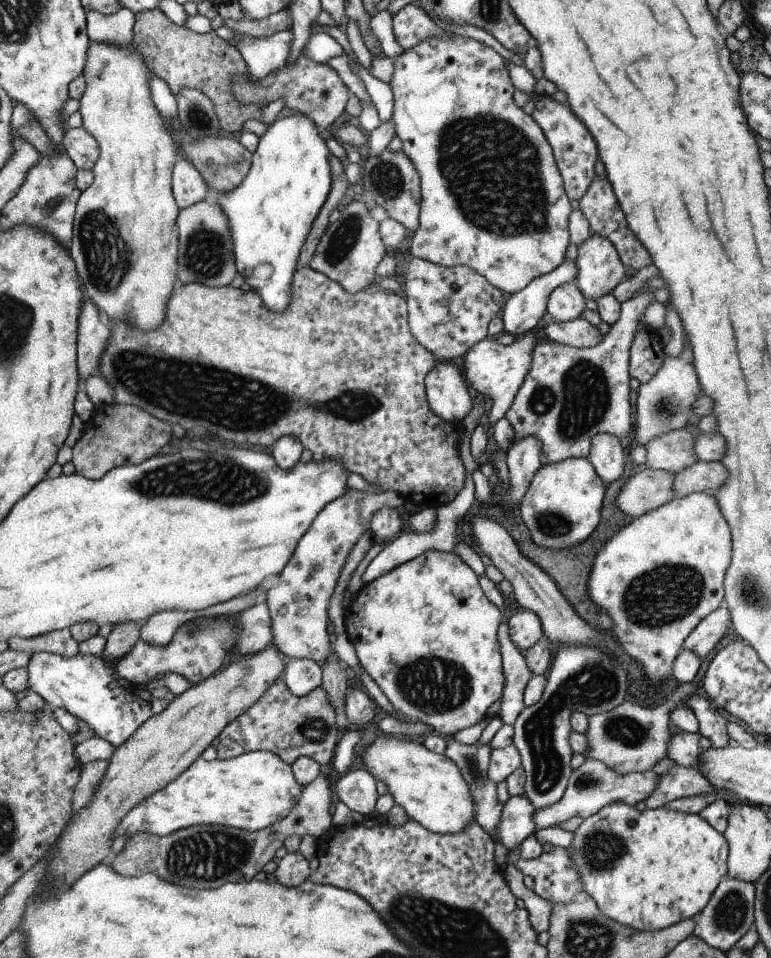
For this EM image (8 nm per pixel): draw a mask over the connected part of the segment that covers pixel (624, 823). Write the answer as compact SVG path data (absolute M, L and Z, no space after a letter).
M610 803L601 808L596 814L586 817L582 825L579 826L574 834L574 841L567 849L571 852L573 863L579 868L583 876L585 898L592 897L598 905L598 908L615 921L623 925L631 926L639 931L655 931L665 929L667 926L679 923L686 919L692 919L703 911L708 904L714 891L718 888L721 880L727 876L727 858L729 855L729 844L726 837L718 832L704 817L698 813L687 813L668 807L657 809L645 809L638 811L635 805L624 803Z

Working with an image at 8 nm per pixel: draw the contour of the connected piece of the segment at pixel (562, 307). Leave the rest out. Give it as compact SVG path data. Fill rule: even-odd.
M574 281L555 288L548 299L547 313L556 323L580 319L585 310L585 296Z

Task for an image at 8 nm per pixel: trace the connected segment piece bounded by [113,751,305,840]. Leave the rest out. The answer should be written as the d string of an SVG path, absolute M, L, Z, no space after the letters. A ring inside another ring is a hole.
M252 751L227 761L221 761L218 758L206 761L200 756L188 771L173 780L168 787L149 796L140 806L129 811L115 831L113 840L124 832L128 832L129 837L125 839L128 840L138 831L163 837L192 825L222 825L251 833L262 831L285 819L286 815L297 806L304 790L305 786L302 783L299 784L292 766L270 751Z

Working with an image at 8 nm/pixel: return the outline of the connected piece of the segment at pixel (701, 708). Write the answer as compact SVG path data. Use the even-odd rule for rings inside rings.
M690 695L683 705L692 709L699 722L699 733L712 740L712 747L727 747L729 734L726 731L728 717L703 695Z

